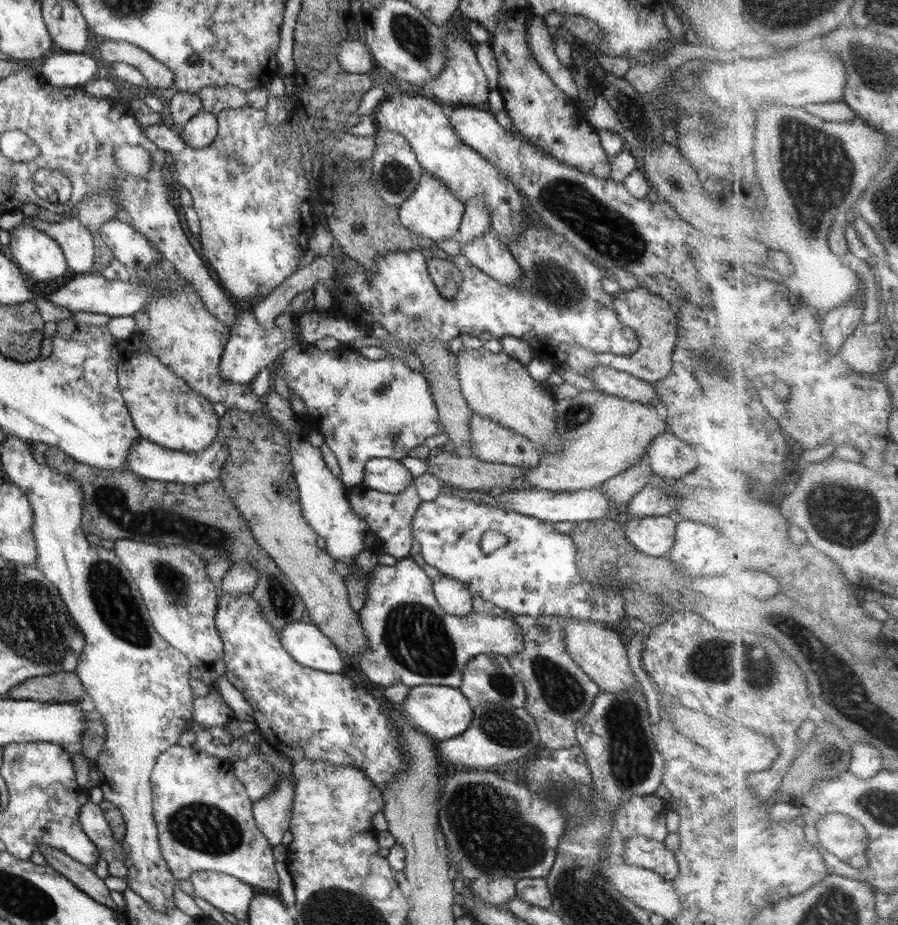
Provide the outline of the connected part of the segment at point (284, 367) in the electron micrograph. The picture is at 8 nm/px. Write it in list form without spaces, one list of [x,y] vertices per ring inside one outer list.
[[[298,343],[282,353],[278,360],[282,376],[288,388],[292,388],[306,406],[306,417],[318,421],[324,442],[334,452],[340,466],[340,480],[347,487],[361,486],[364,466],[371,458],[401,460],[416,446],[425,444],[428,436],[436,436],[441,430],[436,409],[426,376],[411,368],[404,358],[387,354],[384,359],[371,360],[361,353],[340,348],[320,351],[312,343]]]

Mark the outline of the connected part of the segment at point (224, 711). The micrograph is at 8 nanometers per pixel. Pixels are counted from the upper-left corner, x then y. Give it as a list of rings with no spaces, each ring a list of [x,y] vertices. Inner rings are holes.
[[[208,692],[206,696],[195,697],[193,717],[196,723],[199,722],[208,728],[208,726],[224,726],[235,718],[235,715],[220,692]]]

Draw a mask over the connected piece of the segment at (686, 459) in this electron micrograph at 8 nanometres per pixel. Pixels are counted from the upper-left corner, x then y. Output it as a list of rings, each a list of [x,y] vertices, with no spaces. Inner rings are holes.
[[[670,430],[654,437],[646,458],[652,471],[668,479],[681,479],[698,466],[696,450]]]

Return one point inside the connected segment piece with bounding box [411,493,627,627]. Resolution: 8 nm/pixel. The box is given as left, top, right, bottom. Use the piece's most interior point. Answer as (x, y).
(535, 573)

